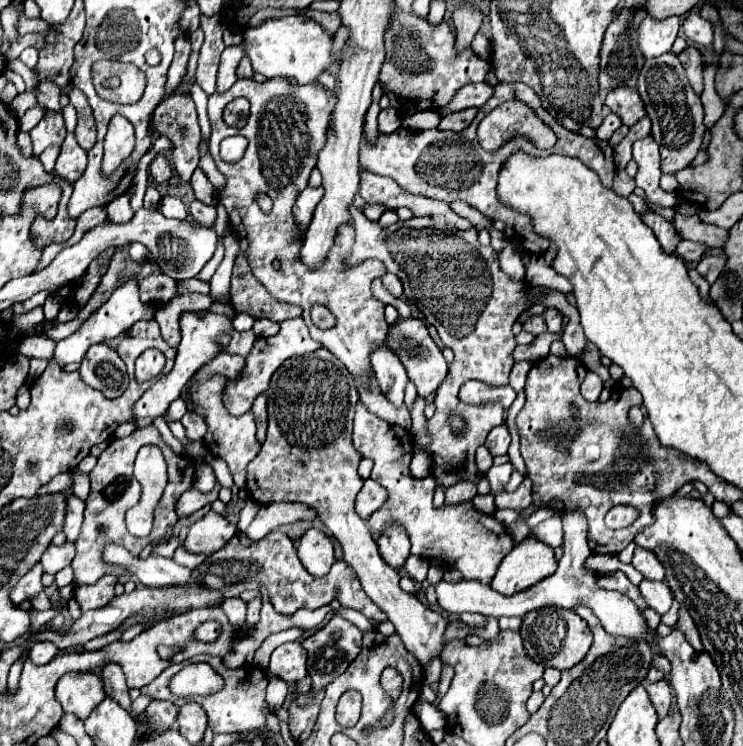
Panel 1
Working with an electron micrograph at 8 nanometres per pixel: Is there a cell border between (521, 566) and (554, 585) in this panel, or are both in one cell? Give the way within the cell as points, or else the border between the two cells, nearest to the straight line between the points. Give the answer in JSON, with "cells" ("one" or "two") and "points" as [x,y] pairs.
{"cells":"two","points":[[491,585],[495,592],[503,594],[503,596],[512,596],[552,576],[557,571],[558,562]]}

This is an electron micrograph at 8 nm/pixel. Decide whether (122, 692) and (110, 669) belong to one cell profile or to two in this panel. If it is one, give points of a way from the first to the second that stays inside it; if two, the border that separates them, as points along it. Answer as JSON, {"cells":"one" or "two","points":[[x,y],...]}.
{"cells":"one","points":[[118,678]]}

